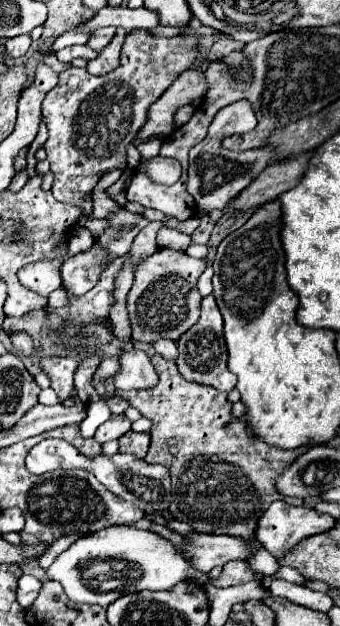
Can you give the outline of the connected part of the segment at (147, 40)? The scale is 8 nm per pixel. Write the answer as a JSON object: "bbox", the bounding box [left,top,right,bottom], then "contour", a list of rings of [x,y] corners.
{"bbox":[42,30,198,216],"contour":[[[136,30],[126,36],[120,66],[110,74],[92,76],[86,68],[72,66],[60,74],[58,86],[48,92],[42,104],[42,116],[50,134],[44,150],[48,152],[54,176],[52,194],[56,200],[82,208],[84,216],[92,214],[90,190],[102,174],[114,168],[126,168],[126,146],[136,136],[138,128],[144,126],[148,108],[190,68],[196,56],[198,36],[180,34],[176,38],[158,38]]]}

